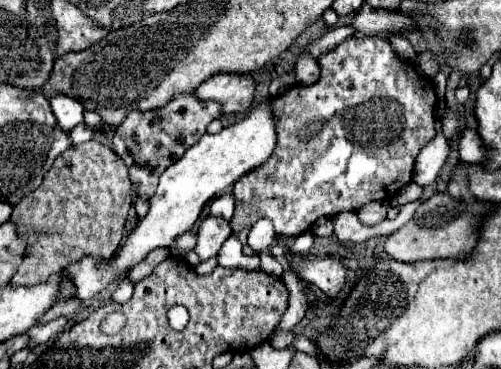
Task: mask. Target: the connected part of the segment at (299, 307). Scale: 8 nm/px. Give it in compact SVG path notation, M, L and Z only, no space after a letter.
M286 270L282 274L282 280L286 284L286 288L290 290L290 306L284 312L278 328L274 330L274 334L278 332L290 332L306 314L308 302L306 302L306 294L304 294L304 284L298 280L298 276L292 270Z

